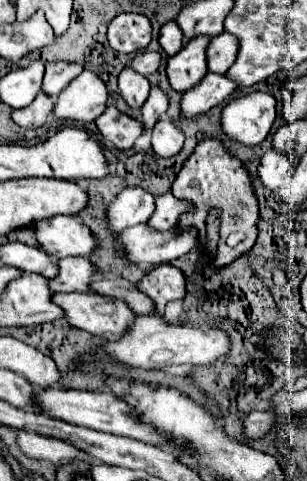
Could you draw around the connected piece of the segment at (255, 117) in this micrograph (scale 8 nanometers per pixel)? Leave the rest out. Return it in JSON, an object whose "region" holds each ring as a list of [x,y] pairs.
{"region":[[[254,91],[232,99],[222,109],[224,133],[244,145],[258,145],[266,139],[276,117],[276,99],[272,93]]]}

